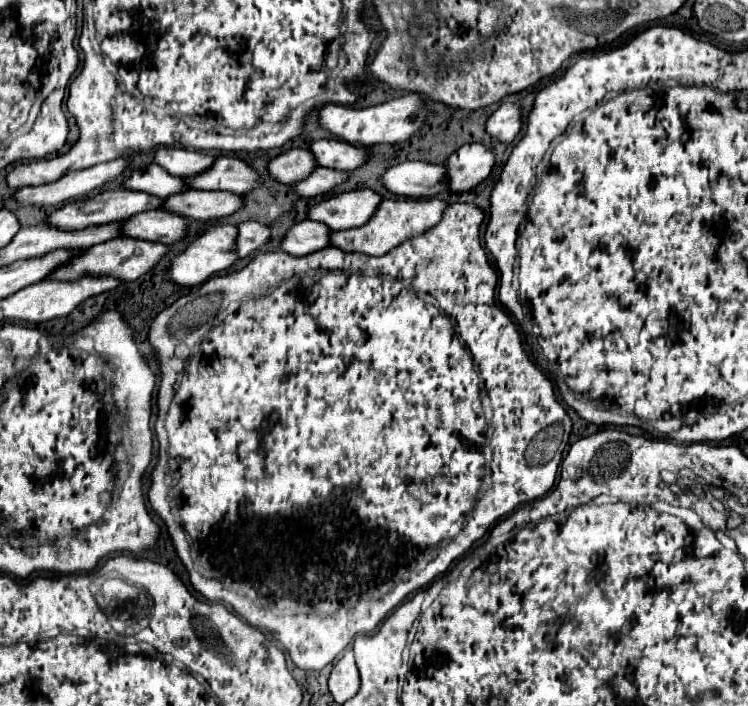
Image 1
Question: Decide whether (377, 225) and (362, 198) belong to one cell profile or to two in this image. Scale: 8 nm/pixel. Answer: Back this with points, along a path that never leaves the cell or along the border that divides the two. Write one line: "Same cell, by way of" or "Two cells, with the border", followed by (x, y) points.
Two cells, with the border (331, 231), (363, 226), (372, 217), (381, 199)

